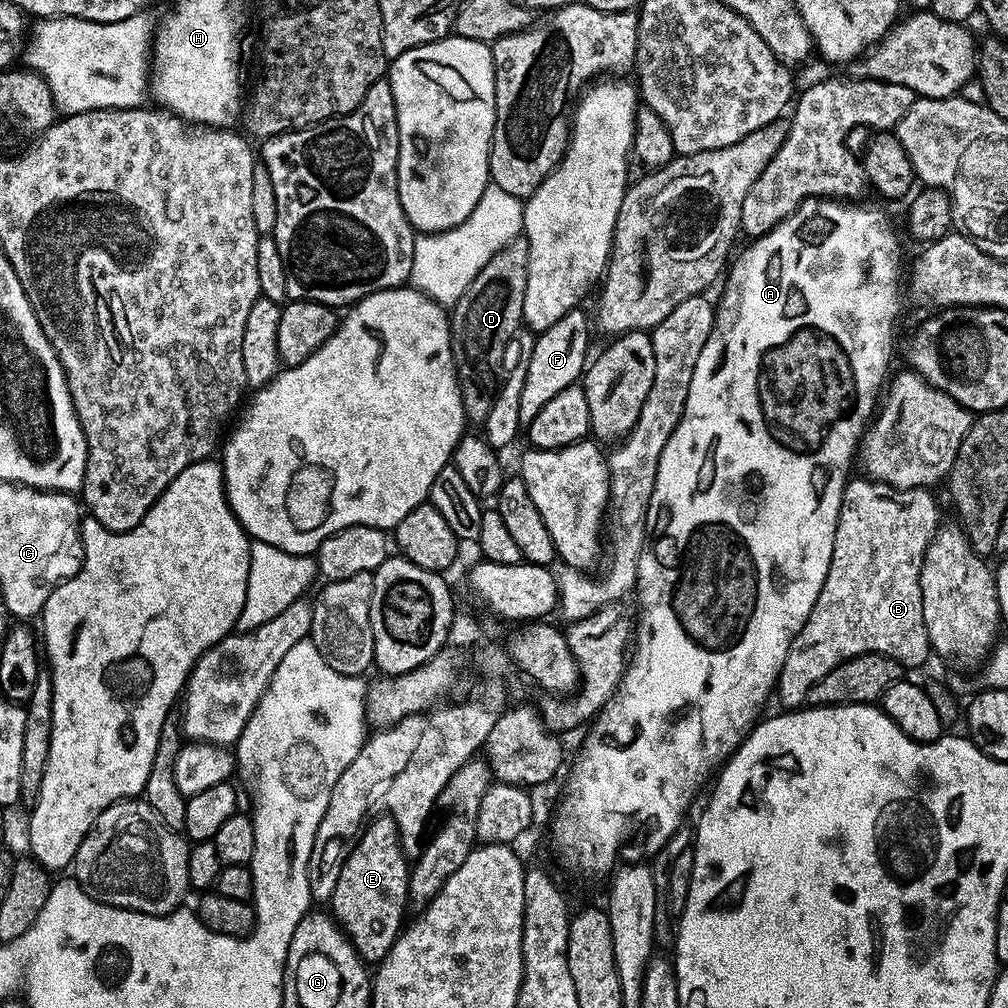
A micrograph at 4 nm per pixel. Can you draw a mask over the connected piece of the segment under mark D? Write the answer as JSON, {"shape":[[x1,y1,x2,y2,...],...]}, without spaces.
{"shape":[[517,238,482,266,474,282,470,282,468,289,451,305,452,363,456,366,456,379,460,381,464,415,476,426,483,425,490,414,497,385,501,383,506,368,504,355,508,352,508,343,524,324,527,273,528,241]]}

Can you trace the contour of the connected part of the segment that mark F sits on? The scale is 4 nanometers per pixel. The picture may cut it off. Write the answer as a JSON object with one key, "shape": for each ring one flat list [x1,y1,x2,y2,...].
{"shape":[[573,310,567,312,562,318,558,318,558,322,554,322,554,326,550,326,542,333,535,337,536,345,533,346,532,352,527,353,528,369,526,370,526,382,522,386,522,406,520,407,520,423,521,425,530,425,535,420,535,416,546,402,549,402,556,394,561,394,562,390,575,385,577,381,583,377,586,371,586,365,589,363,588,356,588,320,590,324,590,316,581,310]]}

